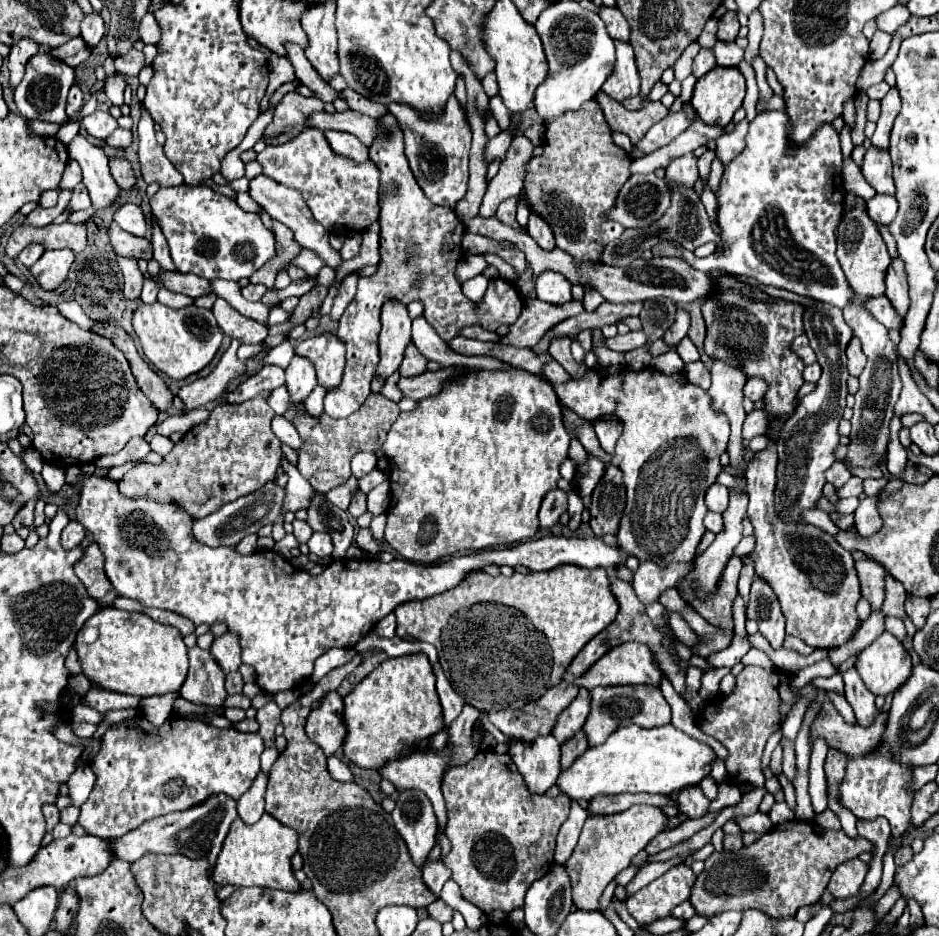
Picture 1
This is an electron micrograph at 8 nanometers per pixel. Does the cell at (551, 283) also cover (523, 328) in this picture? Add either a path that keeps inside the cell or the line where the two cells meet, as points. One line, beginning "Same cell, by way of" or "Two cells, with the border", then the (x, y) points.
Two cells, with the border (535, 298), (540, 299), (540, 301), (545, 301), (546, 303), (554, 305), (567, 303), (568, 301), (571, 301), (573, 298)

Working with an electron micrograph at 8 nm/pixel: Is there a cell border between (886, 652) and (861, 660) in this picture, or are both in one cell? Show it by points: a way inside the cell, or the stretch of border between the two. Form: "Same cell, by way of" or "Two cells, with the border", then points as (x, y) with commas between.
Same cell, by way of (878, 655)

